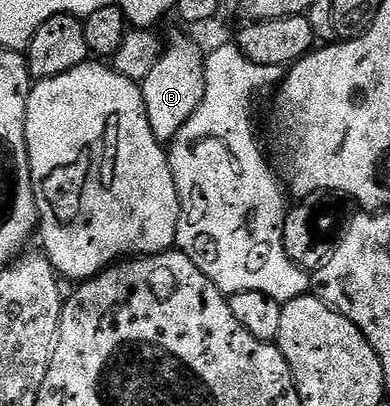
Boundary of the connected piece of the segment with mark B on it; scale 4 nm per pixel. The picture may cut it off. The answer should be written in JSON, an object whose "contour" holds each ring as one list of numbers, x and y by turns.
{"contour":[[187,36,177,37,168,48,166,45,165,50,160,51,158,62,141,82,149,126,160,142,171,141,197,106,201,106,201,98,205,98,206,69,204,49,199,49]]}

